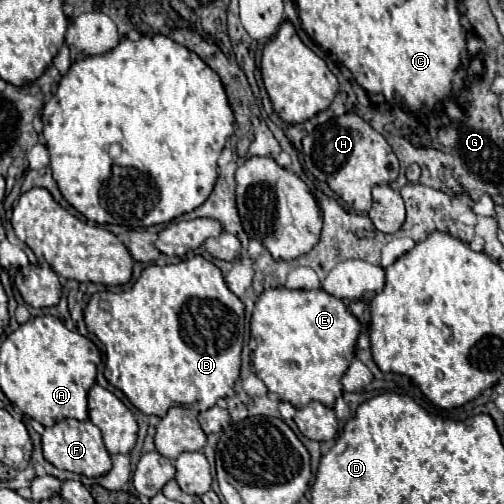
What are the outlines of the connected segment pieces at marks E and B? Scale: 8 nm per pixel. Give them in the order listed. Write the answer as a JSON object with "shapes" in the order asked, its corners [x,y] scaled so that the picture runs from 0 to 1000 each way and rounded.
{"shapes":[[[[532,573],[508,597],[496,657],[508,677],[500,712],[504,740],[524,756],[532,780],[548,784],[556,796],[579,800],[587,812],[607,808],[615,796],[659,808],[679,784],[675,752],[702,712],[714,641],[675,593],[639,573]]],[[[397,506],[353,526],[298,526],[258,573],[187,581],[167,617],[167,637],[175,657],[210,688],[206,748],[286,823],[325,827],[345,804],[409,815],[437,788],[464,784],[484,673],[484,605],[448,569],[437,534]]]]}

